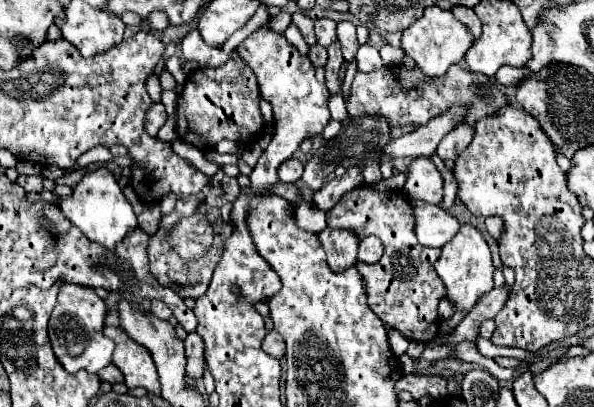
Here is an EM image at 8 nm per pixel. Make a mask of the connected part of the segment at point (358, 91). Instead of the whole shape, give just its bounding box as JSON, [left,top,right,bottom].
[346,65,510,127]

